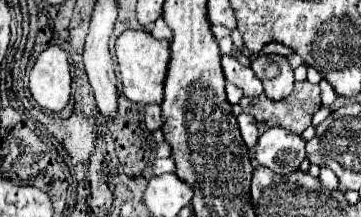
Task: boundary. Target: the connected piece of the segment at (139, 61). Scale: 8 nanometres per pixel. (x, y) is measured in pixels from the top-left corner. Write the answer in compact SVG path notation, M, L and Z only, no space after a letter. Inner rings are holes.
M123 31L115 43L119 73L123 81L123 93L133 103L157 103L163 101L163 83L167 75L167 65L171 57L169 41L155 39L147 31Z

